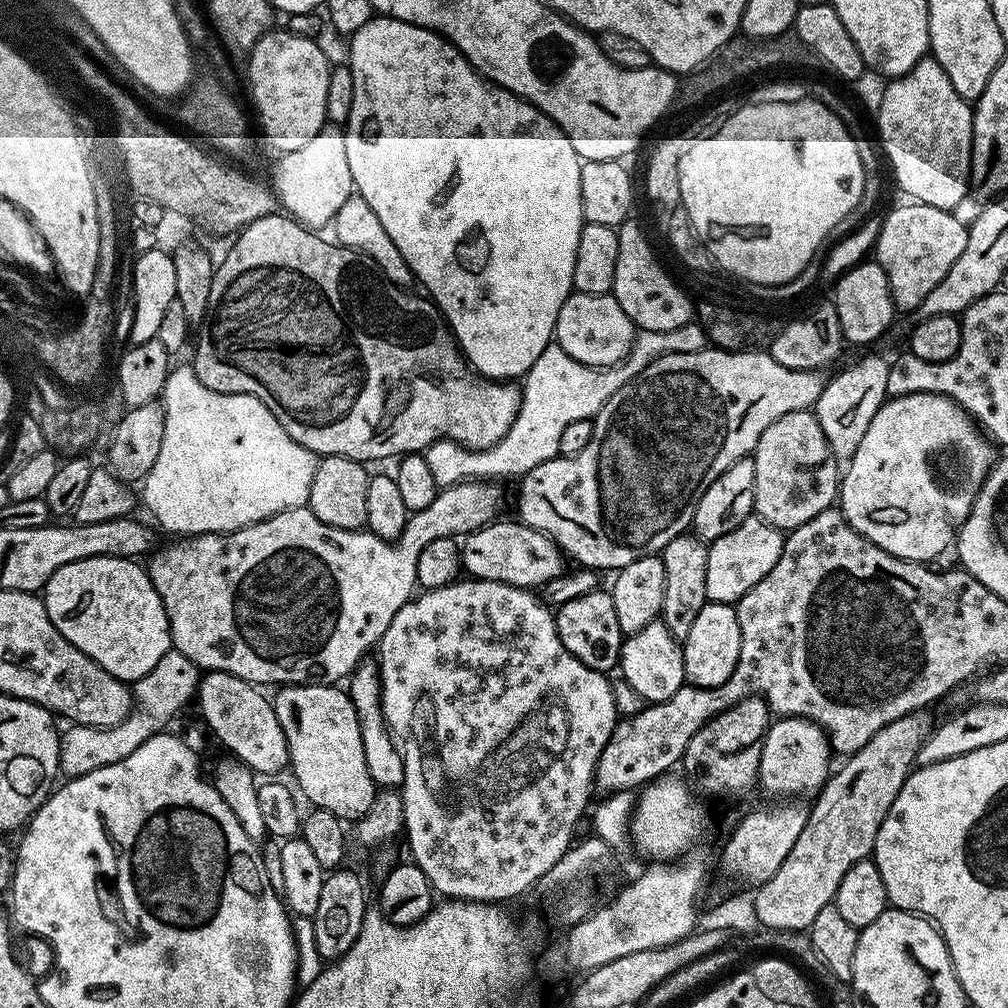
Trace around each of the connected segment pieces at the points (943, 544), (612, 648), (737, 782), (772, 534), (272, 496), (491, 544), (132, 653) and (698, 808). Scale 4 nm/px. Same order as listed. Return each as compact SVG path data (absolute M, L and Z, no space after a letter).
M919 392L885 399L878 414L874 414L874 422L870 422L862 442L858 442L858 450L854 450L847 461L848 469L843 469L838 507L858 534L891 556L932 562L947 548L949 551L958 526L970 514L978 490L992 469L992 448L993 441L980 431L980 425L949 396Z
M597 590L586 594L582 598L574 598L574 602L566 602L559 605L554 612L556 618L556 629L558 638L562 638L562 646L578 658L590 670L598 670L605 674L611 673L611 668L615 669L620 663L621 644L624 643L626 636L618 626L618 614L614 611L614 602L607 591Z
M762 696L746 698L713 720L708 720L700 727L698 734L690 738L690 746L686 746L684 751L682 769L687 783L697 793L705 797L713 796L716 800L736 800L746 795L752 787L755 789L760 779L764 736L773 723L773 713Z
M753 514L730 530L730 534L722 534L711 541L706 558L706 594L709 601L735 605L751 588L758 586L758 582L774 570L774 562L778 562L784 549L784 538L785 533L781 529Z
M184 362L171 369L162 393L164 429L162 450L142 481L144 504L148 512L168 532L180 532L181 537L202 536L206 532L237 532L251 524L262 522L279 512L302 508L308 503L310 486L318 457L306 450L270 414L258 398L250 394L215 392L198 382L191 363Z
M497 519L463 537L459 541L460 567L473 580L493 580L519 588L539 589L565 571L566 557L549 536L512 520Z
M99 556L82 558L82 562L70 562L70 566L54 570L42 589L42 599L46 614L50 614L50 622L54 622L62 638L69 640L75 648L82 650L82 654L98 662L98 666L119 680L135 682L142 679L150 674L150 670L154 670L162 654L172 648L172 631L162 598L158 598L158 590L154 590L145 565L136 560Z
M665 774L643 785L632 809L631 843L636 843L646 855L652 856L648 858L656 862L671 862L685 855L708 828L705 801L683 779L680 780L675 780L672 774Z

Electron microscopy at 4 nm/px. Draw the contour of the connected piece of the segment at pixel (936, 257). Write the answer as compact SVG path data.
M904 202L884 220L876 236L874 259L882 266L886 282L890 282L890 294L901 313L919 309L920 303L946 278L946 273L962 250L966 250L968 224L956 217L955 211L946 208L926 206L919 202Z

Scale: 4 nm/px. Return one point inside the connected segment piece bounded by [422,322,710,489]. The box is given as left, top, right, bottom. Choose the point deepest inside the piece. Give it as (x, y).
(558, 390)

